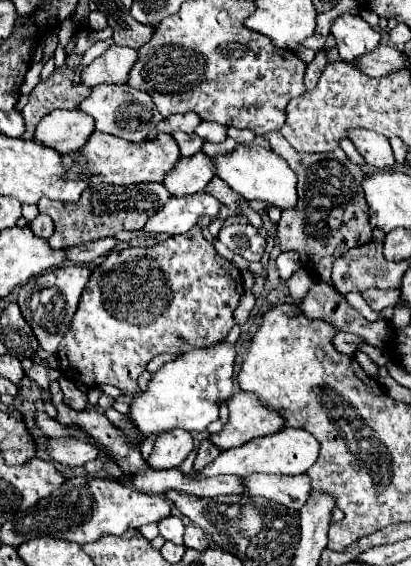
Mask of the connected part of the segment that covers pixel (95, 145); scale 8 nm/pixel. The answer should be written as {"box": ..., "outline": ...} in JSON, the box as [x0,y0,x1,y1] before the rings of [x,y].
{"box":[64,131,180,185],"outline":[[[94,131],[94,135],[90,135],[88,143],[80,151],[68,153],[64,157],[64,165],[70,167],[68,169],[70,173],[78,173],[78,171],[84,173],[86,167],[86,173],[90,175],[90,183],[134,185],[134,183],[148,183],[148,181],[162,183],[162,179],[174,169],[174,163],[178,163],[178,159],[180,159],[180,151],[172,135],[158,133],[156,139],[130,143],[116,135]]]}

